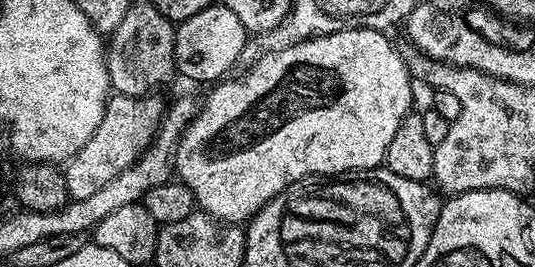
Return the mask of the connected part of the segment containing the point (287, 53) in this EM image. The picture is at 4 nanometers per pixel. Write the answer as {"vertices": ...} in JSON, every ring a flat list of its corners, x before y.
{"vertices":[[341,30,331,34,316,34,302,42,291,42,288,48,272,50,263,53,254,62,245,67,239,78,227,77,213,87,214,90,199,105,198,113,186,125,186,131,178,140,174,149,172,170,177,181,191,190,197,209,209,214,211,218,222,224,246,224,255,218,271,200,278,194,286,193,286,189,301,178,313,178,319,172,329,172,331,175,348,174,359,170,377,170,386,161,386,149,392,144,392,136,396,136,396,128,411,113,414,102,412,77,407,66,407,59,398,55,398,50,386,39,387,35,381,30]]}

